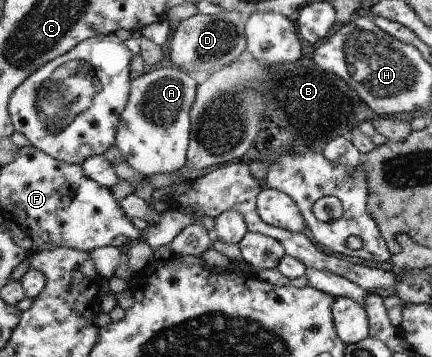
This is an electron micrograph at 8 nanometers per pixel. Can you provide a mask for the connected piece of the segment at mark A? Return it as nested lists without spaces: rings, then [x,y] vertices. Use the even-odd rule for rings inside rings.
[[[176,66],[154,68],[131,81],[129,98],[117,125],[115,145],[138,175],[170,173],[185,165],[191,136],[189,113],[196,92],[196,81]]]

